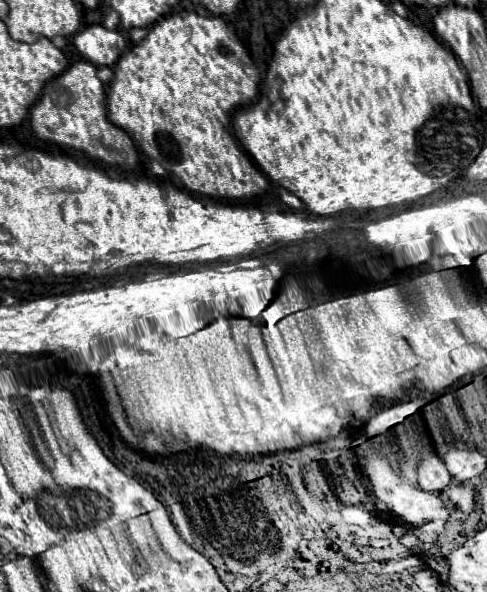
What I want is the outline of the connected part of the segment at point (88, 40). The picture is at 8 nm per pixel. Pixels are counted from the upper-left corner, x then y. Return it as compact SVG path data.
M91 24L75 34L75 46L81 56L95 66L113 66L127 48L127 42L117 30Z

